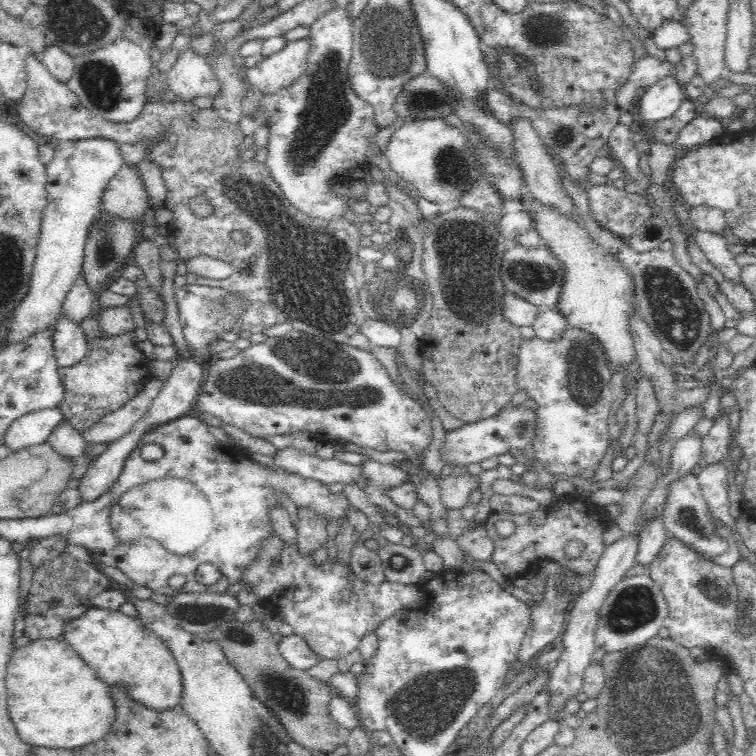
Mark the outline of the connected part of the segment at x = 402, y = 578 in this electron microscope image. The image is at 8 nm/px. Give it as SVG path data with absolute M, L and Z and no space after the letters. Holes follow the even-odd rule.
M408 539L401 541L399 544L389 542L386 546L379 546L377 554L381 558L386 579L401 582L402 584L421 583L421 577L427 568L422 554ZM395 554L400 554L406 558L404 567L399 570L392 568L390 565L390 558Z

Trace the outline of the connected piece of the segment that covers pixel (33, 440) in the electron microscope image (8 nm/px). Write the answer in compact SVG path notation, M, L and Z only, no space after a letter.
M59 407L32 411L17 418L3 436L4 445L11 451L47 442L54 428L66 421Z

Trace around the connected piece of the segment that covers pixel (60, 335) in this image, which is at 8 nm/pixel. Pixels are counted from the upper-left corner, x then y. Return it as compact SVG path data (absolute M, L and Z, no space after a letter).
M62 317L56 324L53 347L57 365L59 367L71 367L84 358L87 350L86 337L84 337L78 324Z

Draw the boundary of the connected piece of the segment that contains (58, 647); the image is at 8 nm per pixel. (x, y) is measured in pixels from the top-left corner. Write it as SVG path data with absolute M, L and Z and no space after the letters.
M65 638L38 639L14 648L8 660L5 688L9 719L26 745L78 748L104 738L116 719L110 687L98 680Z

